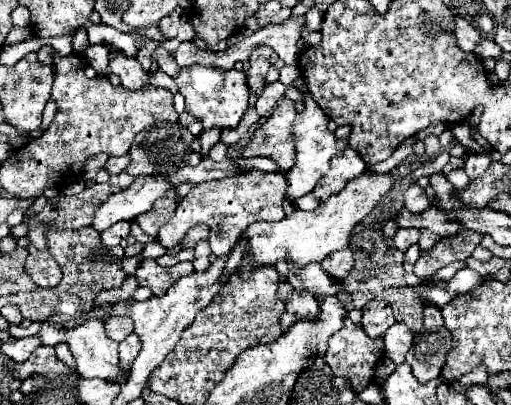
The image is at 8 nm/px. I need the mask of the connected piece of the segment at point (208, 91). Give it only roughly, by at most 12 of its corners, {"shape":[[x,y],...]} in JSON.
{"shape":[[153,51],[173,77],[187,113],[203,127],[237,127],[249,99],[243,71],[179,67]]}

